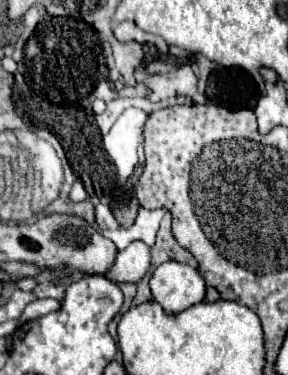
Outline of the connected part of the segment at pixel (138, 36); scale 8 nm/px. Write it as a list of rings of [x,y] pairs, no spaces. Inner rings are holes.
[[[125,21],[125,23],[119,23],[119,25],[113,29],[113,33],[115,33],[115,37],[117,37],[119,41],[123,41],[123,43],[127,43],[127,41],[131,41],[131,39],[135,39],[135,41],[139,41],[139,43],[147,43],[147,33],[143,33],[141,29],[135,29],[133,25],[127,27],[127,21]]]

